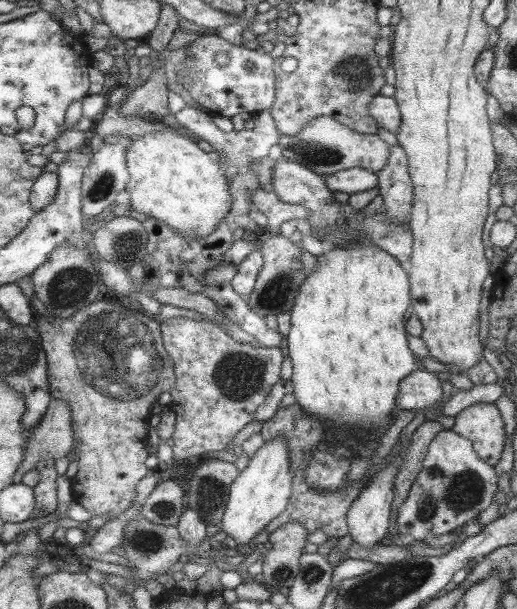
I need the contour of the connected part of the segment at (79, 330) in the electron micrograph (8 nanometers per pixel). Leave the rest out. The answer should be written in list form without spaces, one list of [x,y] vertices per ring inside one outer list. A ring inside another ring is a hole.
[[[104,295],[99,299],[91,302],[88,306],[79,311],[76,311],[73,315],[69,315],[69,318],[59,318],[55,316],[54,321],[47,321],[43,315],[34,314],[35,319],[33,322],[36,323],[37,331],[40,332],[41,343],[45,356],[47,357],[48,374],[53,376],[55,384],[49,387],[49,395],[53,399],[63,399],[69,405],[69,421],[71,423],[71,431],[73,432],[73,451],[69,451],[67,457],[70,465],[71,475],[71,487],[73,501],[77,502],[85,511],[89,511],[91,515],[105,515],[106,521],[115,519],[119,515],[126,514],[131,507],[134,507],[133,501],[136,498],[136,485],[141,479],[145,478],[147,473],[147,467],[145,467],[145,459],[147,459],[147,453],[145,453],[145,419],[149,421],[149,409],[151,405],[155,403],[155,399],[160,397],[161,394],[169,392],[176,385],[174,363],[171,357],[168,355],[166,349],[163,349],[161,345],[161,331],[159,331],[160,325],[157,325],[155,321],[151,321],[149,317],[145,315],[135,315],[133,311],[129,309],[123,309],[119,305],[113,303],[111,297]]]

